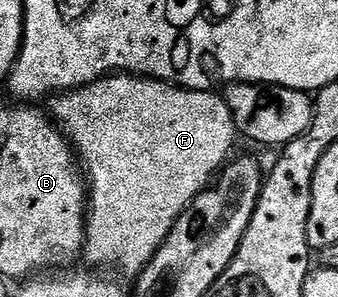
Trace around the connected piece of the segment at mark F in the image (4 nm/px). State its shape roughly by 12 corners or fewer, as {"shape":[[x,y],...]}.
{"shape":[[113,73],[57,94],[82,252],[135,277],[229,162],[227,98]]}

